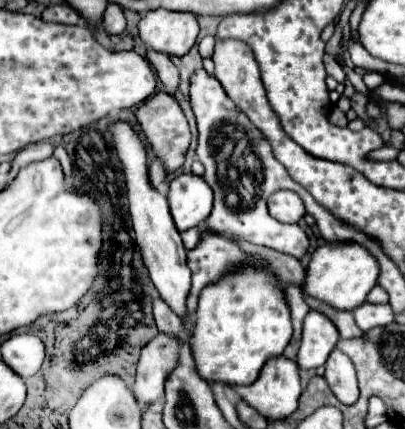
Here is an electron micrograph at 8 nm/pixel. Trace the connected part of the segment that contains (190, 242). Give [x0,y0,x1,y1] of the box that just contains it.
[181,224,207,250]

